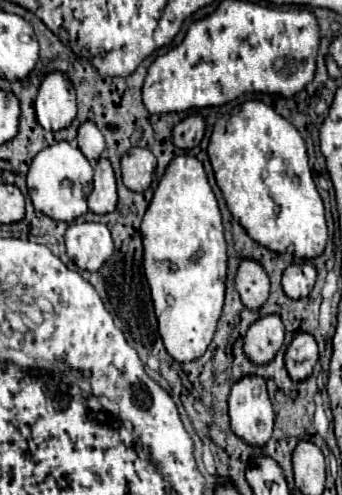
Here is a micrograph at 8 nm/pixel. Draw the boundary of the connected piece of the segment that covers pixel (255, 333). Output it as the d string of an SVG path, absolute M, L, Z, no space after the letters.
M278 313L256 319L244 337L244 353L258 365L272 361L282 345L284 345L284 323Z

